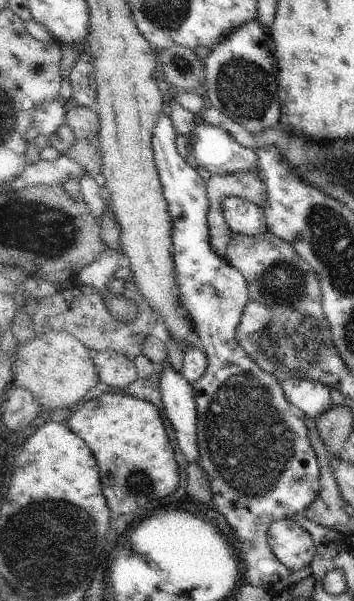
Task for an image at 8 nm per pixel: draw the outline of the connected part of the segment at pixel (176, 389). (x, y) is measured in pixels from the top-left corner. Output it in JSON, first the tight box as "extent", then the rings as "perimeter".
{"extent":[163,363,201,463],"perimeter":[[[166,363],[163,380],[165,410],[174,427],[178,442],[190,463],[201,463],[199,410],[196,389],[180,370]]]}

